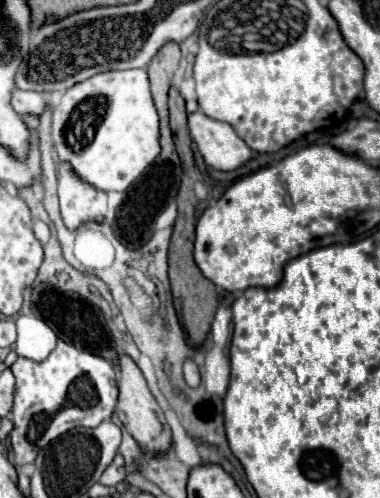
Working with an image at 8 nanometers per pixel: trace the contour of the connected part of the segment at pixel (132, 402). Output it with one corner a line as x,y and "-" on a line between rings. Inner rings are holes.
127,354
117,356
117,368
119,368
119,374
121,374
119,376
119,404
117,404
119,420
133,434
133,438
139,442
139,446
145,452
163,454
173,442
171,440
171,428
169,428
169,424
165,420
165,414
163,414
161,406
157,404
155,396
149,390
143,372
139,370
139,366

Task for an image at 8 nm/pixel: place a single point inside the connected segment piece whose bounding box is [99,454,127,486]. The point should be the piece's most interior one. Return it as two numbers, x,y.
115,473

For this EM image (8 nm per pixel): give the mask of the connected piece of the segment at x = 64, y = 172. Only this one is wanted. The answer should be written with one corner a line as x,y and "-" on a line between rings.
59,164
59,202
61,216
69,230
77,230
85,222
103,222
107,212
107,194
83,184
77,176
71,176
67,164

